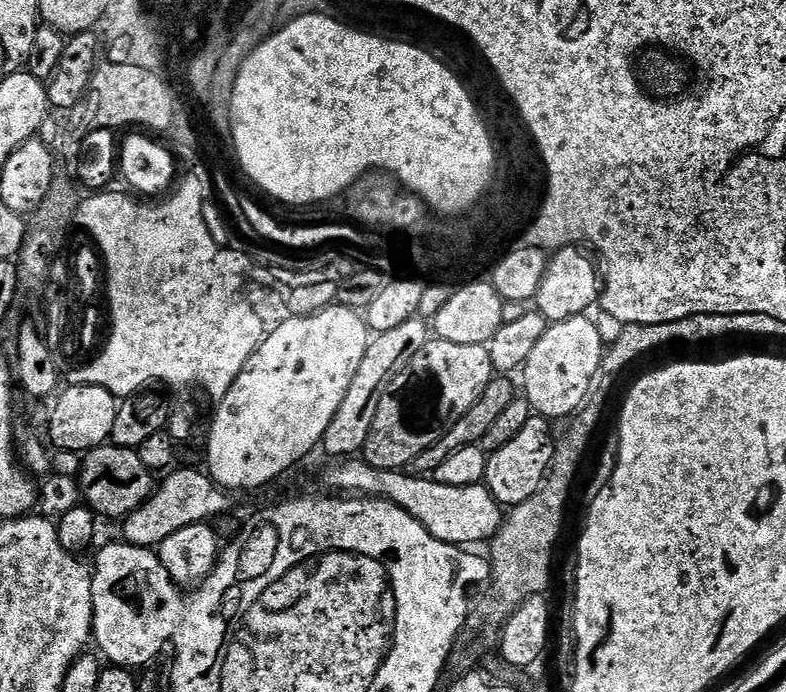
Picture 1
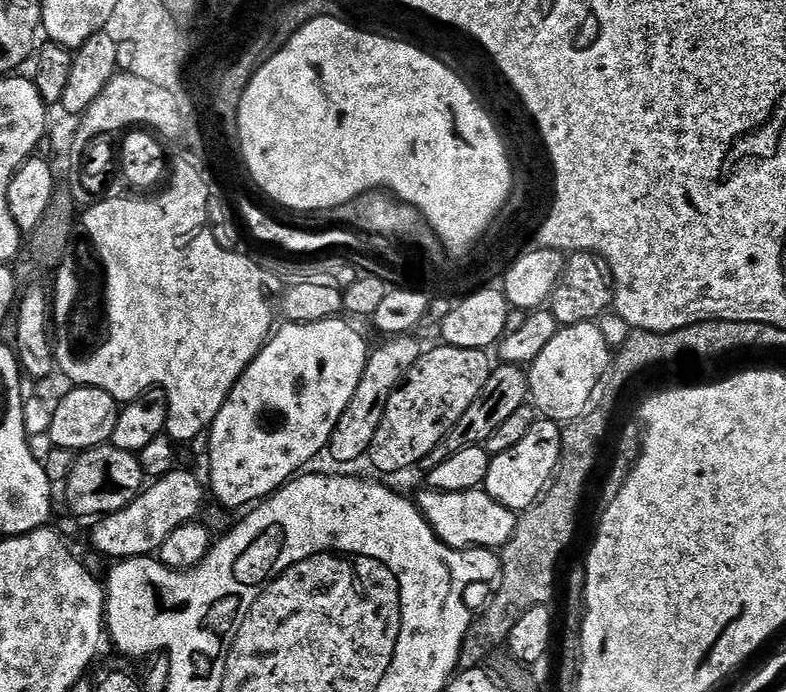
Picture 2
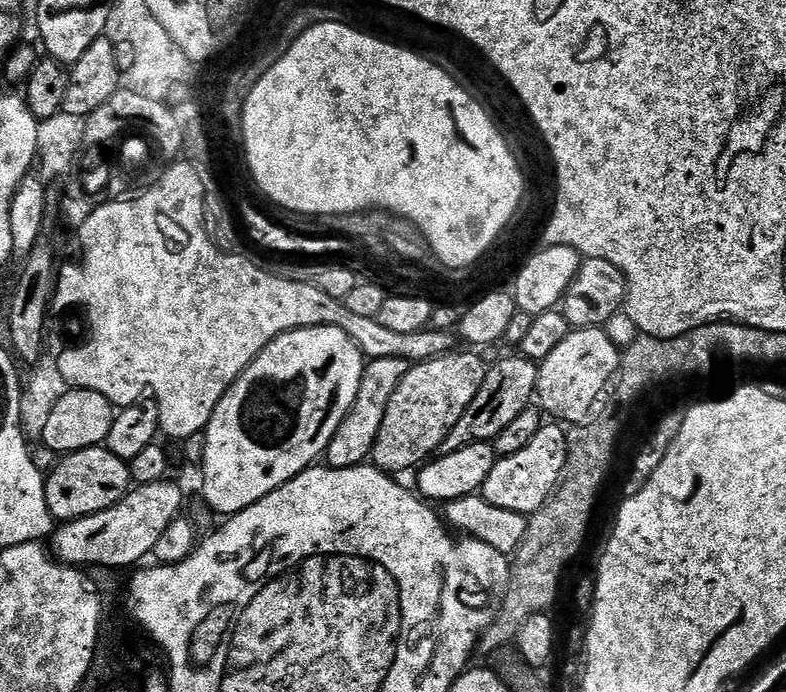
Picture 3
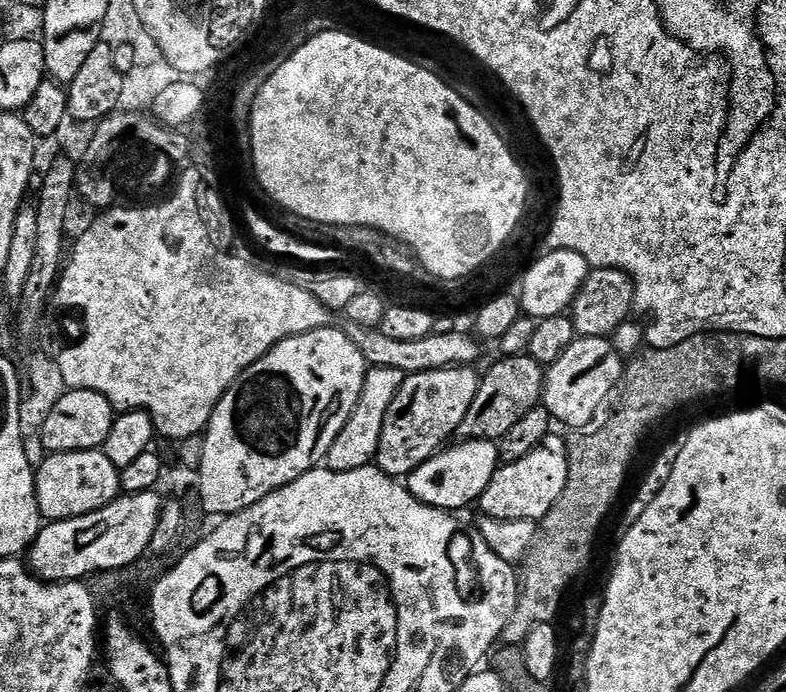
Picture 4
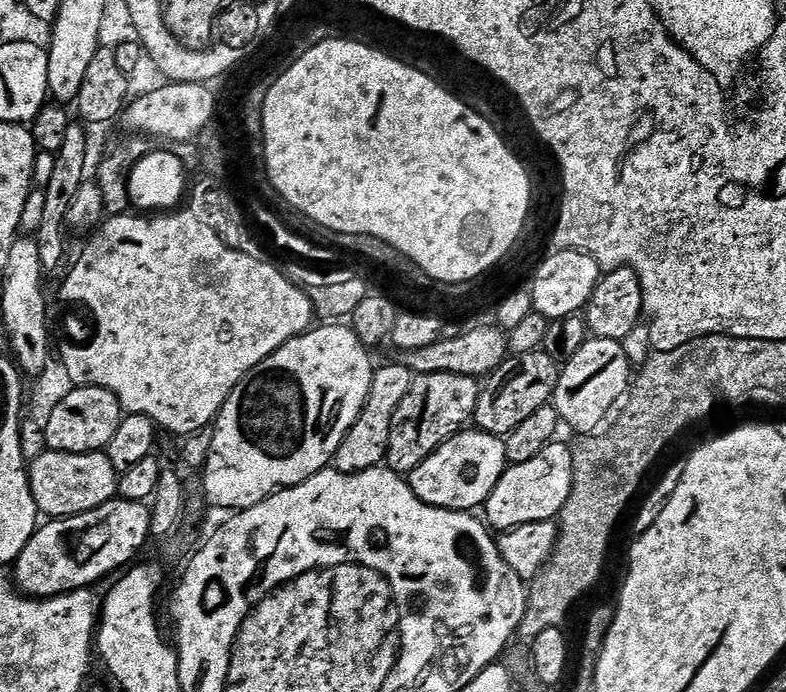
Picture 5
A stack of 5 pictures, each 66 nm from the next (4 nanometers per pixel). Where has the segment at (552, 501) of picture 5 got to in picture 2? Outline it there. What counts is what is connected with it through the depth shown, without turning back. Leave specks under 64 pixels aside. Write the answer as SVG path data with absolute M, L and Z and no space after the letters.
M537 418L534 426L530 426L522 437L518 446L506 450L506 454L498 454L488 461L488 473L484 479L483 491L490 494L502 506L506 506L511 512L525 512L531 504L535 504L544 495L547 487L556 475L556 469L560 466L562 454L562 428L555 420Z

